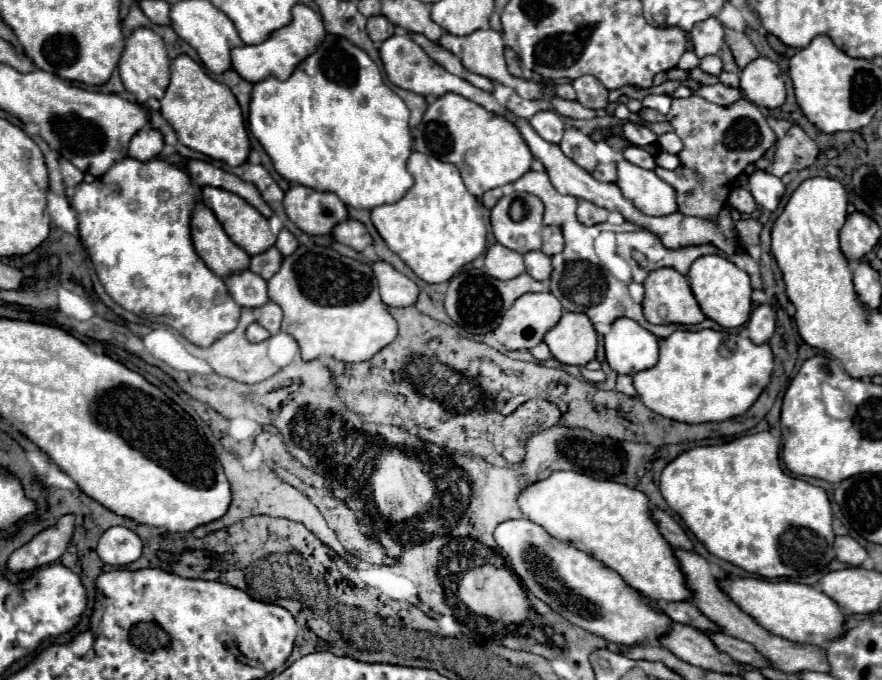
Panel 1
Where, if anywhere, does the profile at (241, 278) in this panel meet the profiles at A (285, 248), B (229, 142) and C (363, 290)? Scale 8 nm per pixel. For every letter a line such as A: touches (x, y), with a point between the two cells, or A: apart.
A: apart
B: apart
C: touches (267, 290)

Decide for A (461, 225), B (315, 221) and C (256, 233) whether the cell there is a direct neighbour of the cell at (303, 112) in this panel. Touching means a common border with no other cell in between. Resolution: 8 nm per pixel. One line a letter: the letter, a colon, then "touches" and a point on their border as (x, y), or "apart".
A: touches (409, 187)
B: touches (322, 191)
C: apart

